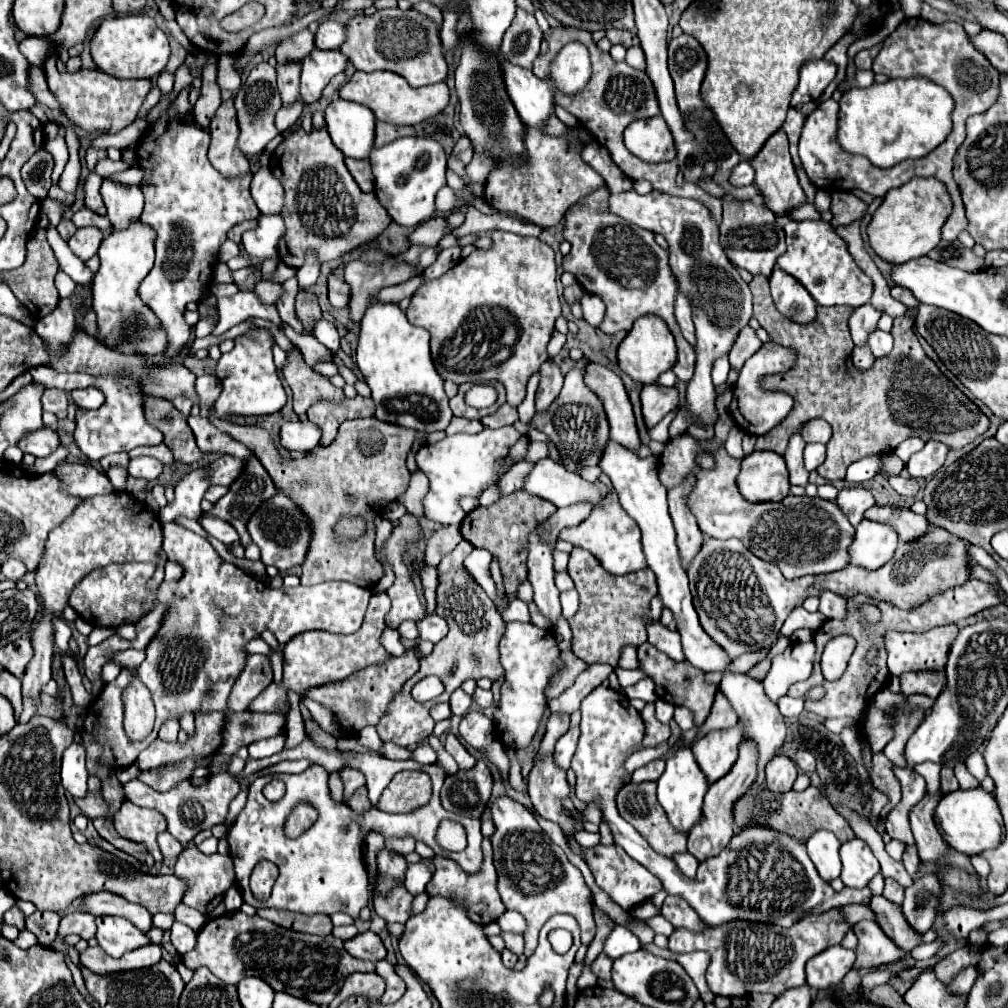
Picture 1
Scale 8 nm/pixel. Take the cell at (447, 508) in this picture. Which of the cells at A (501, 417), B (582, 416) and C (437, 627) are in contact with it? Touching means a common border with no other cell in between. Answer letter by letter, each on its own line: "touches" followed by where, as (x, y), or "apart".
A: touches (499, 427)
B: touches (519, 431)
C: apart

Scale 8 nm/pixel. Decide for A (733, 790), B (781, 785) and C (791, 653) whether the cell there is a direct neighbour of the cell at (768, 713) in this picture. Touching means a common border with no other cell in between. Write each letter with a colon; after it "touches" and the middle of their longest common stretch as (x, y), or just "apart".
A: touches (756, 762)
B: touches (765, 768)
C: touches (768, 695)

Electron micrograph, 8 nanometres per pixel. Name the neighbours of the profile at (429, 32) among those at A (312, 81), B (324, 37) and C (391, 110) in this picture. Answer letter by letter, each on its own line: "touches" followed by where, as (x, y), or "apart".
A: touches (343, 54)
B: touches (344, 37)
C: touches (401, 76)

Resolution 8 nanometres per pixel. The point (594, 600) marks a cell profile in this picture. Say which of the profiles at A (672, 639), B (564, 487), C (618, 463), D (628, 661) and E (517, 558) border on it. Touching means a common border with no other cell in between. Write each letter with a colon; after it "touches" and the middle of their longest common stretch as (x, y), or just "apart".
A: touches (646, 631)
B: apart
C: touches (655, 577)
D: touches (620, 651)
E: apart

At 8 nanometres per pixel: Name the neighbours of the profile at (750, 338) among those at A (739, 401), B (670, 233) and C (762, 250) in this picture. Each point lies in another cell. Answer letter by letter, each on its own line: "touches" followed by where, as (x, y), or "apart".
A: touches (751, 356)
B: touches (736, 338)
C: apart

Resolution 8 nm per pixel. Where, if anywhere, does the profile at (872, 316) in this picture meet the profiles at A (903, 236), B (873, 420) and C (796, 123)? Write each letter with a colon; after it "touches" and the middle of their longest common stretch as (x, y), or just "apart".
A: apart
B: touches (849, 329)
C: apart

